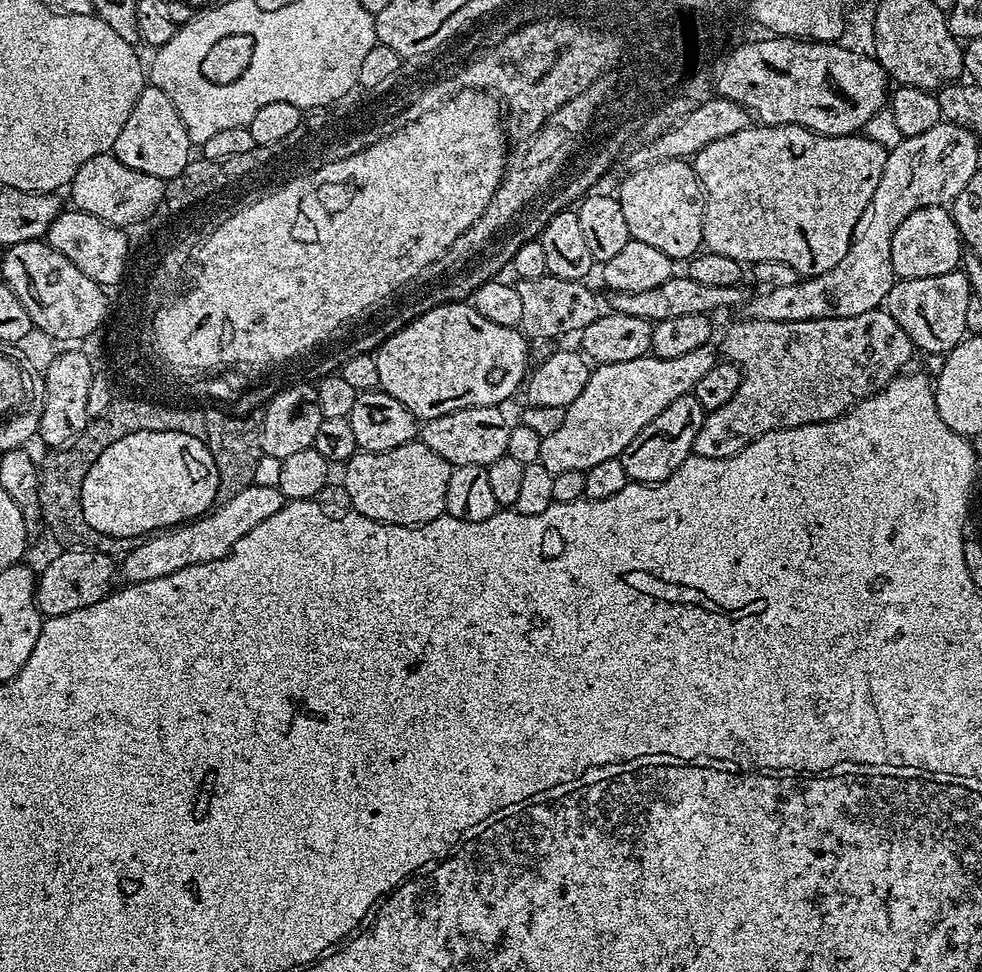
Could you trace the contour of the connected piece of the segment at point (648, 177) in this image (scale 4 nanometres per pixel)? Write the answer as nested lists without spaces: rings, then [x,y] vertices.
[[[660,160],[635,170],[618,191],[629,237],[662,250],[673,262],[695,256],[704,243],[704,201],[695,167],[688,160]]]

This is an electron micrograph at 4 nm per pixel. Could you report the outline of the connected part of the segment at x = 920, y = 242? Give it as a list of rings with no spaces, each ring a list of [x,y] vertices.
[[[947,207],[914,210],[914,214],[894,230],[890,262],[894,262],[894,274],[901,280],[934,278],[934,274],[957,271],[962,264],[962,241],[951,211]]]

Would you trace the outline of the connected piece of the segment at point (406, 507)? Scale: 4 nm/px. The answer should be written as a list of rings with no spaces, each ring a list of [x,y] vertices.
[[[414,439],[409,444],[394,446],[394,450],[385,452],[361,452],[344,461],[344,492],[348,495],[351,511],[365,516],[371,520],[377,520],[383,524],[401,524],[407,528],[414,528],[421,524],[429,524],[434,518],[445,515],[446,486],[450,486],[450,474],[454,465],[446,462],[442,454],[434,454],[430,446]]]

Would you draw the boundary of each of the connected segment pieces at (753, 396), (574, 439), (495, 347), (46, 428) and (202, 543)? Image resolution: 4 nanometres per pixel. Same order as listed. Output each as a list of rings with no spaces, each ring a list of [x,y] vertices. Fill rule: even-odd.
[[[887,310],[854,314],[854,318],[814,318],[806,322],[748,320],[745,325],[736,340],[741,370],[738,390],[726,406],[705,415],[702,430],[694,438],[692,451],[702,458],[730,458],[750,446],[750,442],[762,438],[762,434],[838,418],[901,375],[914,353],[906,330],[890,318]]]
[[[709,343],[678,358],[658,358],[649,354],[630,362],[595,365],[589,371],[582,394],[564,409],[562,426],[544,437],[539,464],[557,476],[562,470],[585,472],[598,462],[606,462],[606,458],[620,457],[626,446],[630,446],[630,442],[634,442],[642,429],[650,426],[670,402],[695,393],[699,380],[709,370],[714,370],[718,362],[714,348]]]
[[[461,302],[459,304],[440,304],[430,311],[422,313],[416,320],[408,322],[402,330],[398,330],[398,334],[390,337],[386,343],[374,352],[374,355],[378,362],[380,388],[386,394],[390,394],[390,398],[398,398],[398,402],[402,402],[402,406],[406,406],[406,410],[410,410],[416,415],[417,421],[423,422],[463,408],[494,408],[503,405],[503,400],[510,399],[515,392],[517,395],[525,383],[526,373],[530,368],[530,363],[528,364],[528,347],[530,347],[529,341],[519,328],[498,326],[498,322],[490,322],[490,318],[482,318],[482,314],[478,314],[478,310],[473,308],[471,303]]]
[[[61,351],[49,368],[42,372],[44,378],[44,409],[40,419],[38,440],[49,444],[49,449],[67,448],[77,440],[89,422],[86,398],[90,395],[90,382],[94,375],[93,361],[83,351]]]
[[[252,483],[248,489],[239,491],[225,504],[216,504],[203,516],[149,535],[137,543],[140,544],[137,548],[132,548],[129,552],[127,549],[118,564],[119,579],[125,585],[150,582],[154,578],[166,578],[166,574],[174,574],[174,570],[186,570],[186,566],[214,562],[227,556],[238,538],[250,534],[254,526],[259,526],[261,522],[266,522],[266,518],[278,514],[284,503],[284,495],[275,487]]]

